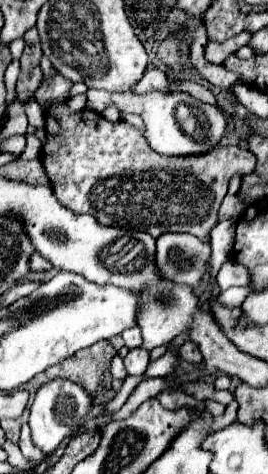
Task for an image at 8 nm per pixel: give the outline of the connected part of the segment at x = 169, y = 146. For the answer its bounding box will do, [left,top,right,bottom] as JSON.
[85,89,227,157]

